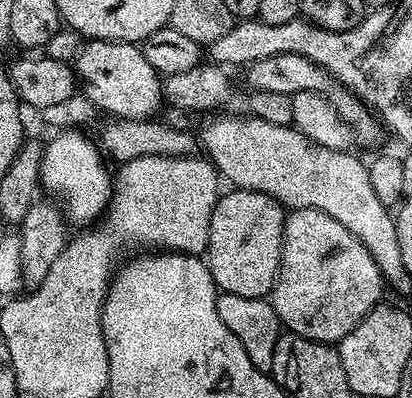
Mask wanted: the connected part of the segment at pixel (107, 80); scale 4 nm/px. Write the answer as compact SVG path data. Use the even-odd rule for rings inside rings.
M111 39L84 42L73 62L82 94L99 107L100 112L121 119L150 119L159 103L164 102L164 84L158 71L145 61L142 46L134 43L114 43Z

